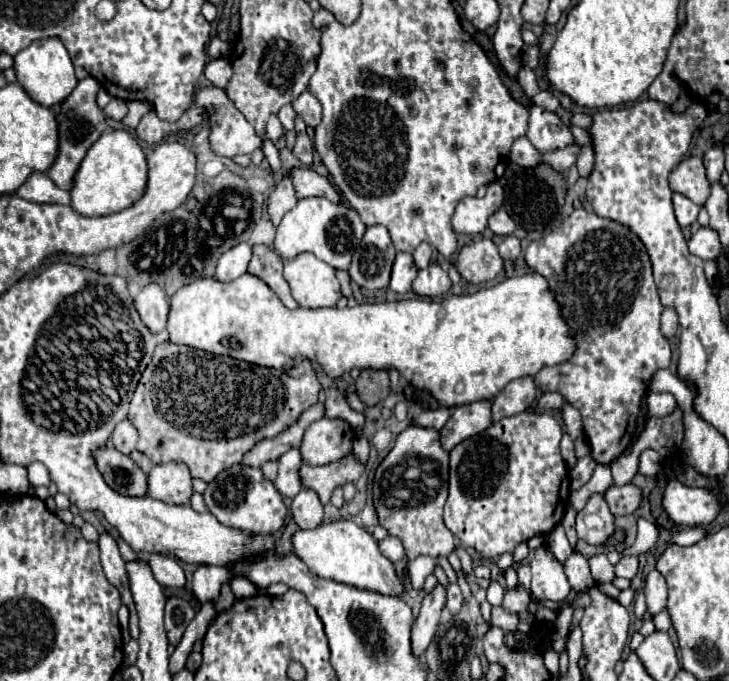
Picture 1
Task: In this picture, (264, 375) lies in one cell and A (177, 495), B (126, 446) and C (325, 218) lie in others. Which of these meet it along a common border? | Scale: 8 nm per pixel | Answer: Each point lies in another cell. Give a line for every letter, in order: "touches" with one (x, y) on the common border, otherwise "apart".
A: touches (178, 461)
B: touches (136, 429)
C: apart

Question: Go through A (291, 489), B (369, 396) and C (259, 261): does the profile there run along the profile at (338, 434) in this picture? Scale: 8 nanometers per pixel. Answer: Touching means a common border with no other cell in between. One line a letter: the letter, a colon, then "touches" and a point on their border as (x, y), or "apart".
A: touches (300, 455)
B: apart
C: apart

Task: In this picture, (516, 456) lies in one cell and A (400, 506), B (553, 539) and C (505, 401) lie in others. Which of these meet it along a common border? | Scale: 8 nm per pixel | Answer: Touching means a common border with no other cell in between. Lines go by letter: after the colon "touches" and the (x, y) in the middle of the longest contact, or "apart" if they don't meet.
A: touches (446, 499)
B: touches (552, 528)
C: touches (513, 415)

